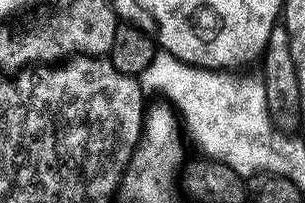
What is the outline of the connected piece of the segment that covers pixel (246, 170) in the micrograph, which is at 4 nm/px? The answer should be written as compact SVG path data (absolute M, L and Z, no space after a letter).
M162 59L155 60L152 68L145 69L140 74L140 84L143 90L150 92L151 89L154 93L164 93L169 97L167 100L180 114L185 126L187 123L190 127L195 143L206 152L203 154L209 160L232 167L232 171L236 171L243 179L254 177L257 173L283 172L282 157L274 153L275 134L271 132L261 76L236 77L238 75L234 73L211 73L197 67L186 67L178 77L176 70L170 69L165 73L165 69Z

